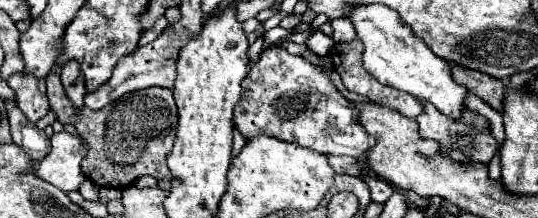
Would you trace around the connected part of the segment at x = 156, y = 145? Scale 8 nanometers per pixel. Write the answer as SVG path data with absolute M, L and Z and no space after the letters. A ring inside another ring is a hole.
M57 72L47 76L47 98L51 110L61 123L71 122L77 128L77 134L87 142L87 158L81 162L83 174L99 184L109 188L121 188L133 184L137 178L151 174L157 180L169 178L171 170L167 166L167 152L175 142L177 126L177 106L171 90L167 88L145 88L131 92L101 110L83 108L81 112L69 112L65 102L70 101L63 90ZM67 118L67 120L66 120Z

